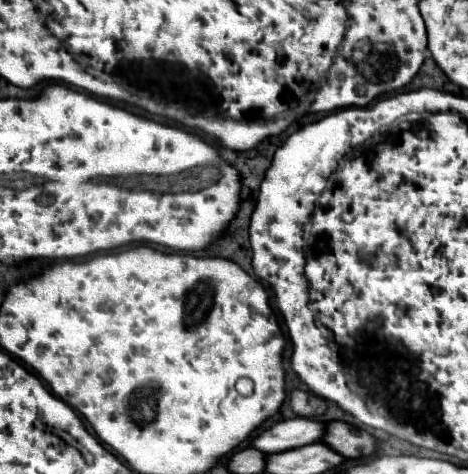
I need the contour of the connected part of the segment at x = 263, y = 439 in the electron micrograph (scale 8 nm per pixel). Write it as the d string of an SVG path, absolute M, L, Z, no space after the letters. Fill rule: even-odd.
M293 417L293 419L279 421L271 429L259 433L249 443L249 447L259 449L261 453L279 453L279 451L287 451L287 449L295 449L319 441L323 431L325 431L325 423L321 421Z

